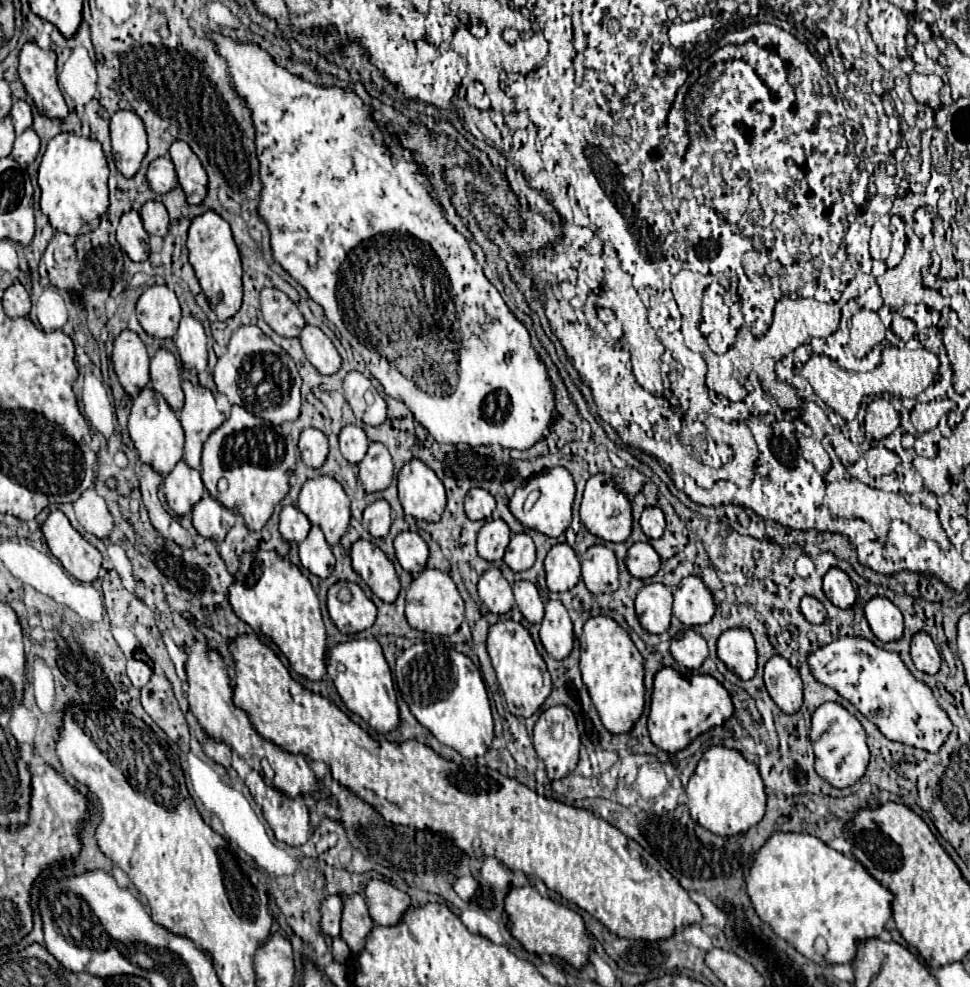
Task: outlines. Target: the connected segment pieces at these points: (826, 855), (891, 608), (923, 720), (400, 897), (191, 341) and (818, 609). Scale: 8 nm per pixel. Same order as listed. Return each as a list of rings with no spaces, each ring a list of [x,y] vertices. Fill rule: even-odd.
[[[774,833],[764,847],[760,847],[748,875],[748,895],[760,919],[766,921],[782,939],[792,943],[794,949],[804,957],[814,957],[814,941],[818,935],[822,935],[828,943],[826,965],[854,963],[858,945],[878,937],[884,931],[886,921],[892,917],[894,901],[894,893],[876,881],[856,859],[834,851],[818,837],[808,833]]]
[[[872,597],[864,607],[868,625],[878,641],[898,641],[904,631],[904,619],[900,609],[886,597]]]
[[[836,639],[810,651],[806,663],[818,683],[832,687],[838,695],[846,695],[846,701],[850,701],[890,741],[936,753],[952,731],[952,723],[936,703],[932,689],[916,681],[896,653],[884,651],[868,639]]]
[[[370,879],[366,889],[366,903],[370,917],[376,925],[392,925],[400,921],[400,915],[412,905],[410,897],[402,891],[398,891],[394,885],[382,879]]]
[[[182,317],[178,333],[174,335],[174,343],[178,347],[184,371],[202,373],[208,365],[206,353],[206,333],[198,319]]]
[[[802,597],[802,601],[800,601],[800,611],[802,611],[802,615],[810,621],[810,623],[822,623],[824,619],[826,619],[826,609],[824,609],[824,605],[818,601],[818,599],[814,599],[814,597]]]

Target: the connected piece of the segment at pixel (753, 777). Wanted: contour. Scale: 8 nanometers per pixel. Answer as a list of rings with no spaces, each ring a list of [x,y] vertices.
[[[720,745],[710,747],[698,761],[694,775],[688,781],[686,793],[692,819],[720,837],[732,837],[744,833],[764,817],[766,793],[758,767],[750,765],[734,749],[726,749]]]

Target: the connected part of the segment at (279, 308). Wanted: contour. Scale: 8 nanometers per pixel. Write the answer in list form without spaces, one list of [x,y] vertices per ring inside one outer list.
[[[264,289],[260,305],[266,323],[282,337],[298,337],[306,325],[298,307],[280,289]]]

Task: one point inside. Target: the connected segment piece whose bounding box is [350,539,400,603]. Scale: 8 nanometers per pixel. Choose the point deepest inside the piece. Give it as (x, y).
(369, 561)

